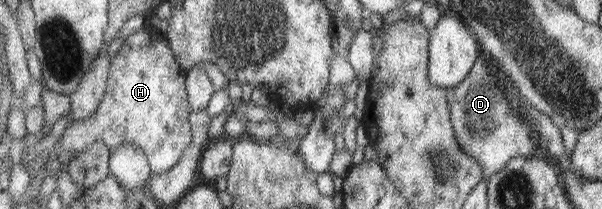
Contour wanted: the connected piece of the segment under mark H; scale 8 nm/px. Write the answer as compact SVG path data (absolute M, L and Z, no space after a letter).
M138 30L128 36L120 50L112 56L106 96L97 113L83 121L73 121L68 124L58 146L60 150L70 150L70 152L74 150L78 153L86 145L96 141L104 141L110 146L110 150L120 149L126 143L136 143L136 146L146 151L152 172L166 173L180 162L184 151L192 144L194 134L190 128L190 116L188 116L191 110L187 74L184 75L184 69L178 62L169 39L162 33L148 34L148 32Z

